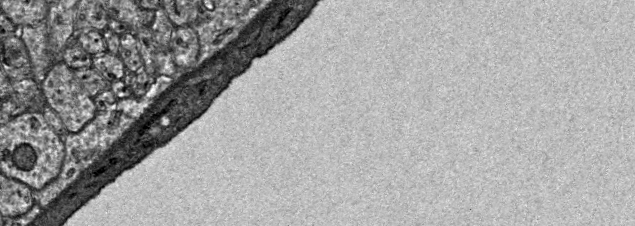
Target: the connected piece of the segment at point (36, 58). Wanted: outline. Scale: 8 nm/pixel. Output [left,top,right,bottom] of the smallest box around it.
[18,23,59,85]

